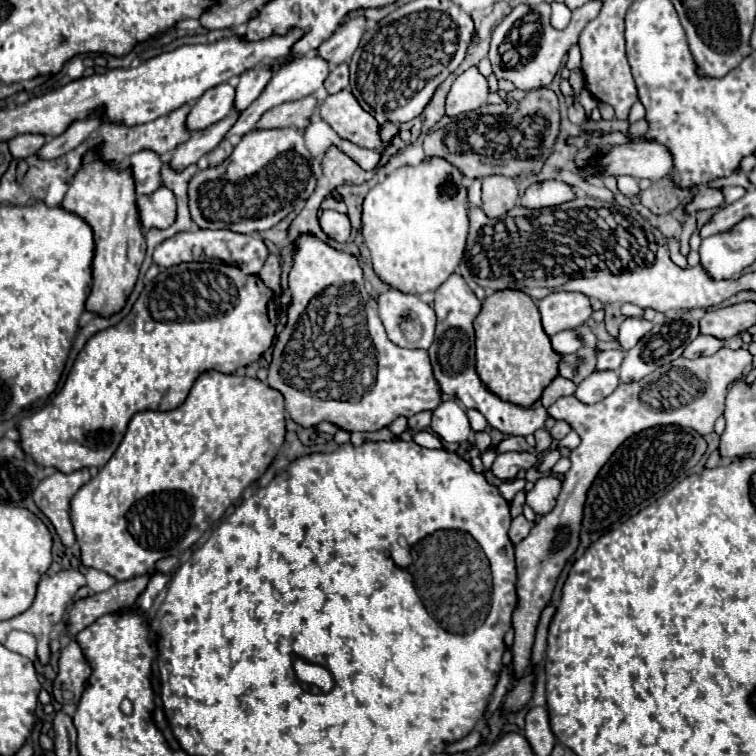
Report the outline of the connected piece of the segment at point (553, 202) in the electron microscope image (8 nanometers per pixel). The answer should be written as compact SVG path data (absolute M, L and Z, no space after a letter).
M546 180L546 182L532 184L526 190L526 194L522 196L522 206L530 210L540 210L550 206L560 206L564 202L570 202L572 198L576 198L576 194L570 184L560 180Z

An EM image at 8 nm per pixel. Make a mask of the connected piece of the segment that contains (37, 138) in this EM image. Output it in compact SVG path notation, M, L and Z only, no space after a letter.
M20 134L20 136L16 136L8 142L8 148L10 148L14 158L22 160L22 158L28 158L28 156L36 154L42 148L44 142L46 140L44 140L42 134Z

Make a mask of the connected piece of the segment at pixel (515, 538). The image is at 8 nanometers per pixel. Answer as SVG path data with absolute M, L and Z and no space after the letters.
M518 516L518 518L512 520L512 526L510 526L508 536L510 536L510 540L512 540L514 544L516 544L516 542L522 542L522 540L530 534L530 528L532 528L532 524L530 524L524 516Z

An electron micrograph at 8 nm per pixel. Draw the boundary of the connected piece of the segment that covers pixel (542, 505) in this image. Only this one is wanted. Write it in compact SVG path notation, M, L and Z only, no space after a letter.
M542 476L540 480L536 480L534 488L526 494L526 504L536 514L548 514L556 506L560 486L562 482L556 476Z

